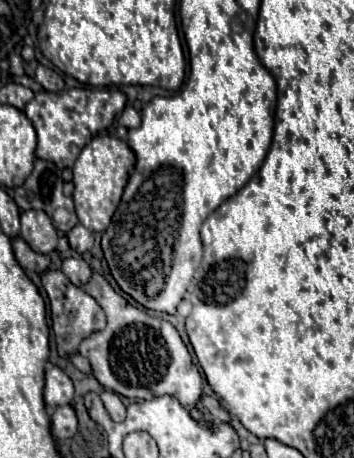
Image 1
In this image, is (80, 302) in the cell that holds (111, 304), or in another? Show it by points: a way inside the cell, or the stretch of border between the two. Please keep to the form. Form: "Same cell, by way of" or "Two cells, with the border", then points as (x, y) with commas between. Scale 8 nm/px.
Two cells, with the border (77, 353), (80, 342), (84, 338), (90, 336), (92, 332), (103, 330), (106, 325), (104, 311), (100, 308), (98, 302), (84, 289)

